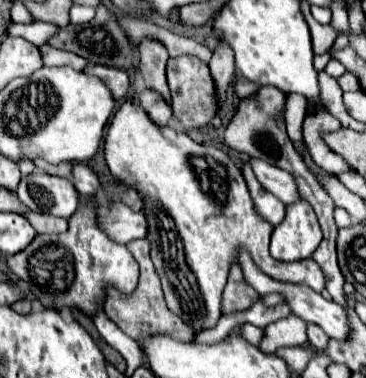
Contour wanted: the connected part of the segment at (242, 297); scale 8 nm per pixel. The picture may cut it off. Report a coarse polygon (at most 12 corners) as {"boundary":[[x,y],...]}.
{"boundary":[[232,265],[222,313],[248,309],[258,293]]}

